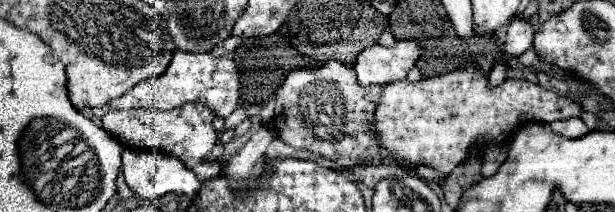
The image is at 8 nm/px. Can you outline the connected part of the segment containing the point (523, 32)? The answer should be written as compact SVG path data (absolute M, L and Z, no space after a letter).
M514 16L512 22L508 24L508 36L506 36L506 44L504 44L506 56L518 58L522 52L526 52L532 46L534 34L536 34L536 30L530 24L530 20L526 20L522 16Z

